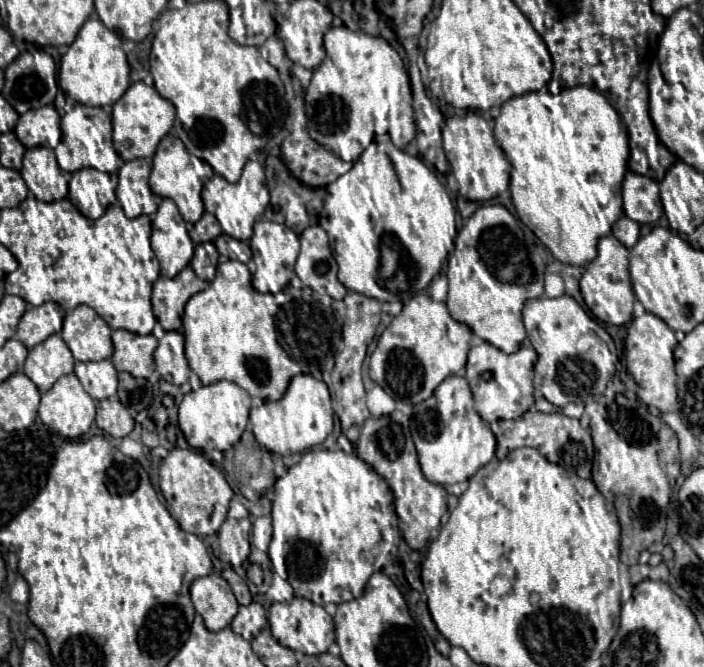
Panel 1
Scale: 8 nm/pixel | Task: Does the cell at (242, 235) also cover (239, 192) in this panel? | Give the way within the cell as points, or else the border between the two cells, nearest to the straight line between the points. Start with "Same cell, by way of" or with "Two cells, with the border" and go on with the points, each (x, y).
Same cell, by way of (245, 234), (242, 216)

